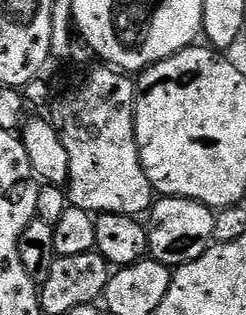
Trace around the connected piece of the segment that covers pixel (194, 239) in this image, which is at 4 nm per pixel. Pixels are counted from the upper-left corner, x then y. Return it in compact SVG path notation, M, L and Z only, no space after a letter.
M160 196L146 213L147 255L173 270L202 258L202 254L206 254L206 250L214 243L212 235L215 217L213 209L197 200L181 196Z

